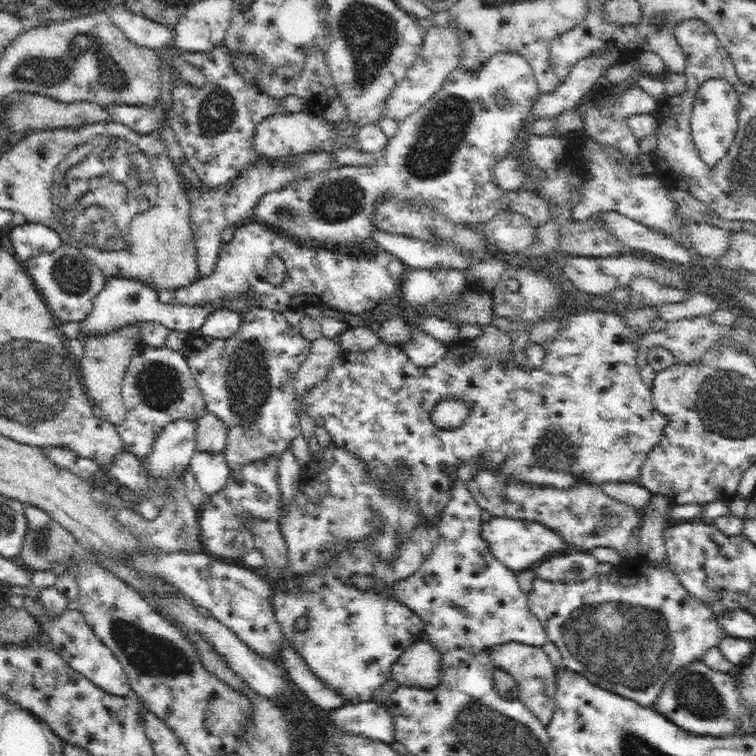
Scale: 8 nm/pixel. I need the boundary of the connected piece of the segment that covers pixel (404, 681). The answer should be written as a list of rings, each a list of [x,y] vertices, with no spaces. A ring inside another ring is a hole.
[[[425,639],[409,646],[392,664],[391,678],[400,686],[436,688],[442,682],[440,666],[442,655]]]

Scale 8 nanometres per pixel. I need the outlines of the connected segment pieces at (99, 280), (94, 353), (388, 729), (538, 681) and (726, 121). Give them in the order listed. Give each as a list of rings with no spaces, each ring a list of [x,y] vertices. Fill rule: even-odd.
[[[62,241],[60,248],[55,252],[38,254],[21,264],[33,280],[52,315],[62,323],[78,322],[82,324],[92,310],[94,298],[100,294],[106,282],[102,270],[71,242]]]
[[[134,322],[130,326],[118,328],[114,332],[102,336],[86,336],[83,338],[84,354],[80,359],[82,376],[86,386],[86,395],[94,406],[98,406],[103,412],[103,418],[120,426],[124,422],[127,410],[121,395],[122,381],[130,364],[132,356],[143,346],[141,342],[141,329],[143,324]]]
[[[378,702],[344,704],[327,712],[329,720],[343,732],[358,734],[392,744],[395,740],[395,725],[392,713],[386,705]]]
[[[507,642],[492,649],[491,658],[496,669],[506,670],[515,679],[519,689],[519,700],[546,727],[552,720],[555,707],[556,670],[542,647],[521,642]]]
[[[708,79],[696,91],[691,112],[691,137],[701,159],[712,167],[728,152],[737,133],[740,93],[726,79]]]

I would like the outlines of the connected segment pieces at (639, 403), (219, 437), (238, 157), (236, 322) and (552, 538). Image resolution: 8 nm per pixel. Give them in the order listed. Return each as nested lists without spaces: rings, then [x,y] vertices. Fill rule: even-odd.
[[[587,311],[585,314],[576,314],[572,316],[568,316],[560,320],[562,331],[560,334],[554,338],[554,342],[550,344],[550,347],[545,352],[545,362],[541,367],[532,368],[532,370],[528,371],[527,368],[519,366],[516,361],[514,361],[514,355],[510,346],[512,346],[512,341],[505,331],[499,330],[498,326],[494,326],[494,324],[488,324],[482,326],[482,334],[479,336],[468,339],[468,338],[458,338],[456,342],[451,342],[447,347],[446,354],[444,354],[444,358],[442,360],[435,362],[432,366],[429,367],[417,367],[409,358],[404,358],[401,345],[390,345],[386,344],[385,342],[378,342],[374,348],[370,350],[366,350],[366,352],[350,352],[348,350],[341,350],[340,356],[336,358],[336,362],[332,364],[332,368],[330,368],[330,372],[326,374],[326,380],[322,380],[320,384],[316,384],[306,396],[304,396],[304,411],[306,411],[306,415],[312,417],[314,419],[314,423],[316,426],[323,426],[330,434],[332,442],[334,445],[338,446],[340,449],[348,449],[350,454],[354,455],[354,457],[362,460],[365,462],[365,466],[367,466],[367,472],[369,472],[372,477],[374,477],[374,481],[378,483],[378,485],[382,485],[383,481],[390,480],[390,482],[396,482],[396,484],[400,484],[402,488],[406,491],[407,498],[412,499],[412,503],[418,503],[420,505],[420,515],[422,515],[423,520],[428,520],[430,522],[436,522],[439,516],[442,514],[444,507],[447,505],[447,502],[450,498],[450,489],[451,484],[456,480],[460,479],[460,481],[464,481],[466,484],[467,480],[477,471],[480,464],[487,464],[490,469],[500,469],[500,473],[504,473],[504,475],[508,475],[508,477],[512,477],[512,479],[518,479],[518,481],[522,481],[524,483],[532,483],[534,485],[552,485],[558,488],[568,488],[571,487],[576,482],[584,479],[584,481],[590,483],[594,483],[596,485],[600,485],[605,482],[627,482],[632,483],[634,482],[635,478],[639,478],[642,465],[645,464],[647,460],[647,456],[649,452],[656,446],[659,440],[662,438],[663,435],[663,428],[666,426],[666,417],[658,410],[655,409],[653,405],[653,398],[651,395],[651,389],[648,388],[649,376],[646,374],[647,371],[642,371],[638,367],[638,363],[636,363],[636,346],[638,346],[638,340],[640,340],[640,333],[636,330],[632,330],[626,325],[624,318],[617,316],[616,314],[612,314],[612,312],[592,312]],[[442,399],[462,399],[464,403],[468,403],[470,405],[470,414],[468,414],[468,418],[464,420],[464,424],[460,426],[458,429],[454,431],[447,431],[445,429],[438,428],[434,424],[434,421],[431,419],[431,412],[432,409],[435,407],[437,401],[441,401]]]
[[[206,412],[196,419],[196,452],[223,452],[226,443],[226,425],[214,413]]]
[[[220,46],[220,49],[204,54],[180,51],[180,58],[196,66],[206,75],[207,81],[202,87],[185,82],[174,86],[172,104],[166,112],[166,124],[174,130],[187,162],[202,183],[208,189],[217,190],[226,182],[236,180],[248,164],[256,164],[261,158],[250,142],[264,117],[286,111],[281,104],[282,98],[263,94],[256,85],[236,75],[230,50]]]
[[[216,309],[206,317],[199,334],[211,340],[226,340],[239,335],[239,328],[243,324],[242,315],[232,309]]]
[[[506,517],[484,519],[481,524],[481,537],[489,544],[490,552],[497,561],[518,573],[534,568],[538,562],[562,550],[567,542],[541,522],[523,521]]]

